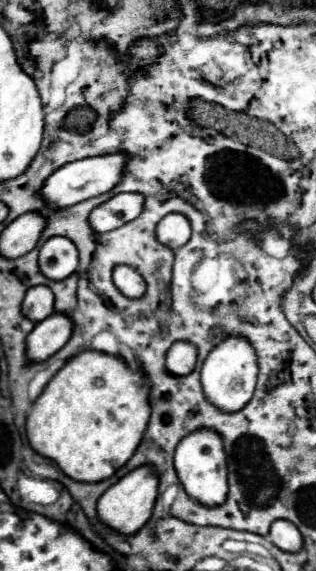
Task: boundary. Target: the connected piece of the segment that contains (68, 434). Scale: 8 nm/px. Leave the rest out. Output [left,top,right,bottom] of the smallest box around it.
[26,350,148,482]

